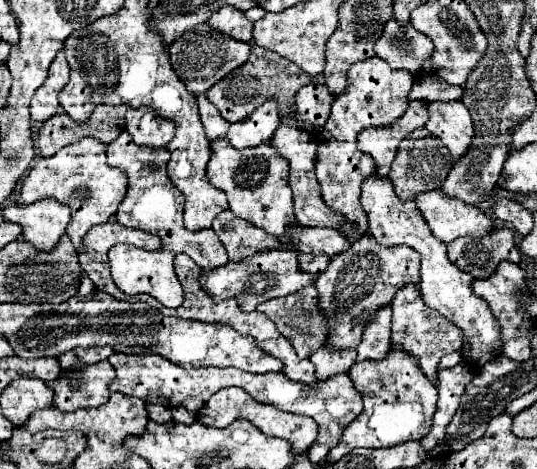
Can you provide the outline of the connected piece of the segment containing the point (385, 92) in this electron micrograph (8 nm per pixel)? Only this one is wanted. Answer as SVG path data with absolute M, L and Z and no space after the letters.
M372 57L370 61L354 63L348 69L348 85L342 95L338 95L332 103L332 113L328 117L328 125L324 127L324 139L318 143L318 163L316 177L322 189L324 203L340 213L344 219L356 223L358 233L368 233L368 217L360 207L360 185L362 181L374 173L374 161L358 151L356 133L370 125L388 125L398 119L408 105L408 93L412 87L410 71L392 71L386 61L380 57Z

